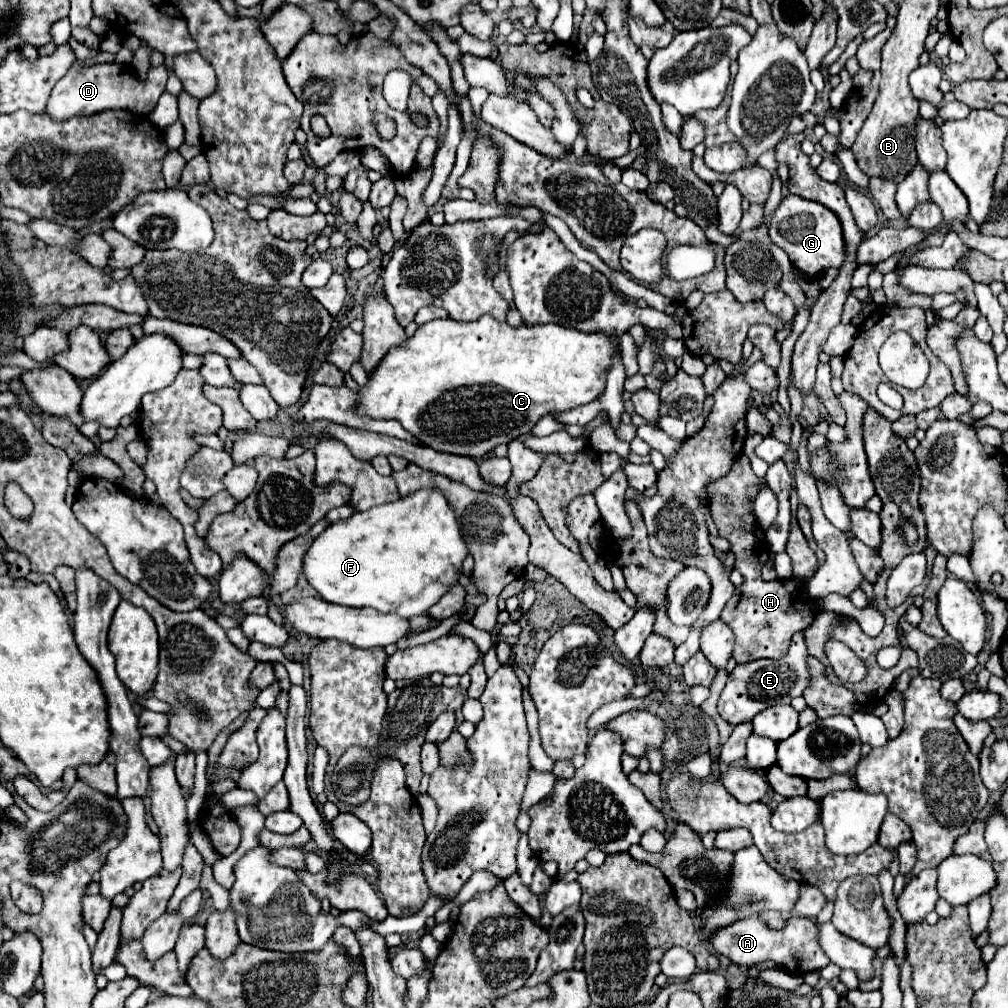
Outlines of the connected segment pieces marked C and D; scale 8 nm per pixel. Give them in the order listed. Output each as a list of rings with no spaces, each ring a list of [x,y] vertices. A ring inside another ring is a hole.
[[[485,314],[485,316],[481,316],[479,320],[475,320],[475,322],[459,322],[459,320],[451,320],[451,318],[445,318],[445,320],[431,320],[431,322],[427,322],[425,326],[419,326],[419,330],[415,332],[415,336],[411,336],[411,338],[407,338],[401,346],[395,346],[393,350],[389,350],[389,354],[381,360],[381,364],[379,364],[379,368],[377,368],[377,372],[373,372],[371,376],[369,376],[369,382],[361,388],[361,400],[359,400],[359,412],[363,412],[363,414],[369,414],[369,416],[373,416],[373,418],[393,418],[393,420],[399,420],[401,424],[403,424],[403,428],[407,430],[407,432],[411,432],[421,444],[425,444],[425,446],[429,446],[429,448],[433,448],[433,450],[439,450],[439,452],[449,452],[449,454],[459,454],[459,456],[469,456],[469,458],[475,458],[475,460],[481,460],[489,450],[493,450],[497,444],[509,444],[511,440],[515,440],[515,438],[519,438],[521,434],[527,434],[527,432],[531,432],[533,430],[533,426],[537,424],[537,420],[541,418],[541,416],[545,416],[545,414],[557,414],[557,412],[567,412],[567,410],[571,410],[571,408],[577,408],[577,406],[583,406],[583,404],[589,404],[591,400],[595,400],[595,398],[599,398],[601,394],[603,394],[603,390],[605,390],[605,384],[607,384],[607,374],[609,374],[609,370],[611,370],[611,360],[615,358],[619,354],[619,346],[611,340],[611,336],[609,334],[605,334],[605,332],[591,332],[591,334],[587,334],[587,332],[581,332],[581,330],[575,330],[575,328],[565,328],[565,326],[559,326],[559,324],[535,324],[535,326],[529,326],[529,324],[521,324],[521,326],[517,326],[517,328],[513,328],[513,326],[509,326],[507,322],[499,322],[499,320],[495,320],[493,316],[489,316],[489,314]],[[449,412],[449,416],[453,414],[455,416],[455,424],[449,424],[449,422],[443,422],[443,416]]]
[[[75,60],[71,68],[67,70],[67,74],[55,84],[49,104],[47,104],[47,112],[51,118],[57,118],[57,120],[65,120],[71,116],[89,116],[89,114],[109,110],[109,108],[121,108],[133,114],[149,116],[155,110],[159,96],[165,92],[165,82],[167,82],[165,66],[151,68],[149,82],[145,84],[127,66],[119,66],[119,64],[83,66],[81,60]]]

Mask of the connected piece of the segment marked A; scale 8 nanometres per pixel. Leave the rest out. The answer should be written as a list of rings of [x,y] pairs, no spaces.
[[[751,916],[751,918],[735,920],[735,922],[727,924],[725,928],[717,930],[709,938],[709,942],[713,942],[713,948],[719,954],[727,956],[737,966],[751,968],[759,962],[773,960],[773,962],[785,966],[785,970],[791,974],[807,974],[811,970],[821,970],[829,964],[827,954],[819,946],[817,934],[819,934],[817,924],[807,918],[789,918],[787,926],[783,930],[771,930],[769,926],[765,926],[765,922],[759,920],[759,916]]]

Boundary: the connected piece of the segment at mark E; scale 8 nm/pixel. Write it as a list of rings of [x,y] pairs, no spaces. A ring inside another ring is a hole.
[[[801,632],[794,634],[789,646],[789,652],[779,660],[755,660],[747,664],[737,664],[737,668],[731,672],[727,686],[723,688],[719,696],[717,710],[725,722],[731,726],[737,726],[741,722],[753,720],[755,714],[765,710],[773,704],[789,704],[795,696],[801,696],[811,680],[809,666],[807,666],[807,650],[805,642],[801,638]]]

